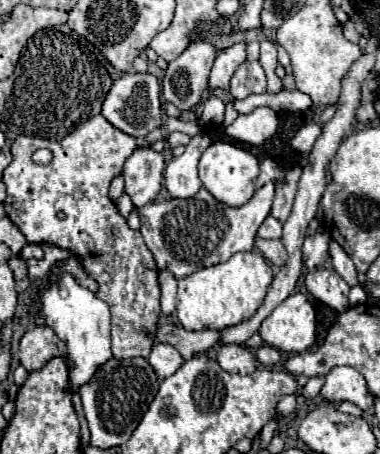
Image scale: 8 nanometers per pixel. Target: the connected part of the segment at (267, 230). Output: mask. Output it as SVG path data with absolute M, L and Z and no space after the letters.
M268 215L266 221L258 229L258 237L260 239L280 239L282 237L282 223Z

